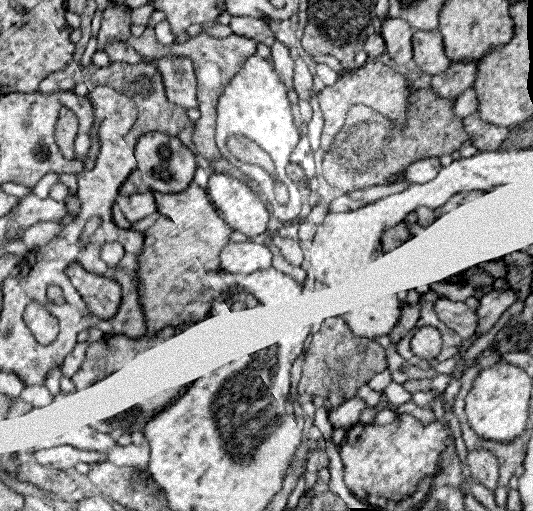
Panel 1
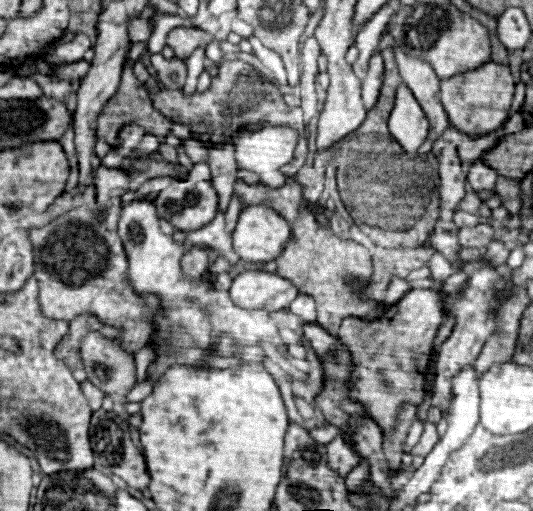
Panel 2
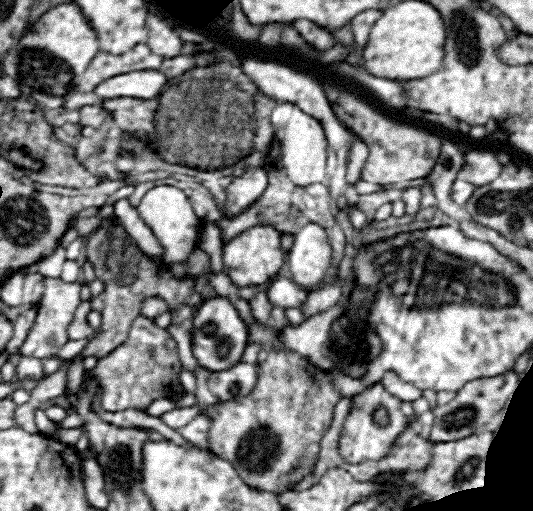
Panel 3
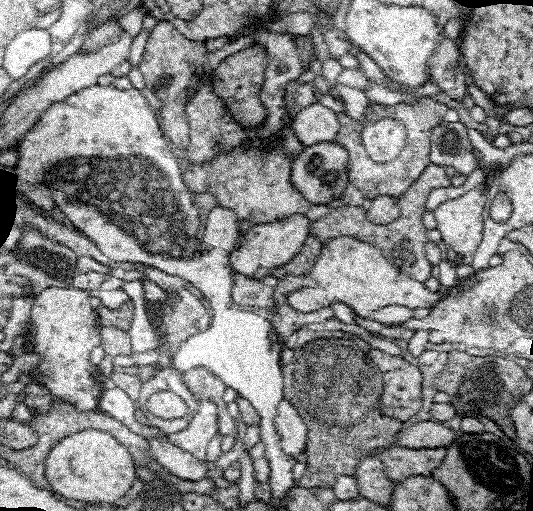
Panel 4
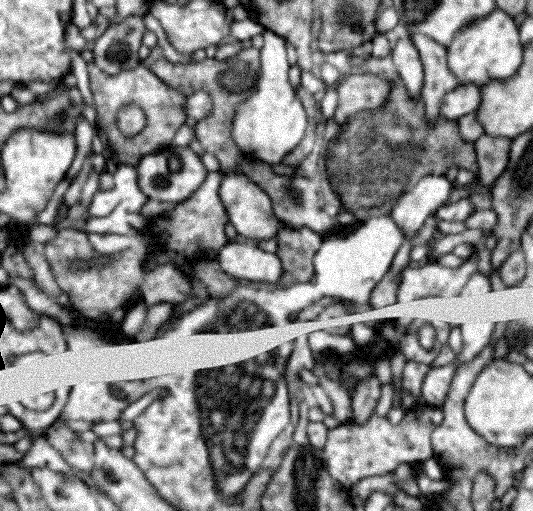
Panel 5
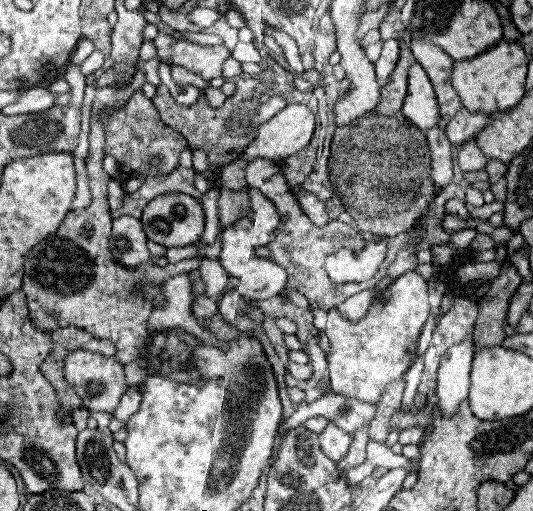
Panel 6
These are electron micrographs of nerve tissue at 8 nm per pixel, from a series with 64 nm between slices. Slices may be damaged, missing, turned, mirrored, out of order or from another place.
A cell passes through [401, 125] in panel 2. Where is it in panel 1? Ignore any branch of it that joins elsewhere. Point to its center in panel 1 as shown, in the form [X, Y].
[398, 36]

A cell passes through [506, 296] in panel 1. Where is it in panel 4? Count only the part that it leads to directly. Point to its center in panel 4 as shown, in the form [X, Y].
[182, 466]

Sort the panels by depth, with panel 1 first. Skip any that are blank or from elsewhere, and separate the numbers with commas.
1, 4, 5, 3, 6, 2

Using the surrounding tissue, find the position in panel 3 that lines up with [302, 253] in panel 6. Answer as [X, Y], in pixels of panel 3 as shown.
[289, 204]

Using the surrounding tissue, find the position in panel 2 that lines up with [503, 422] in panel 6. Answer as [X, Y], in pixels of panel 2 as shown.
[514, 437]

